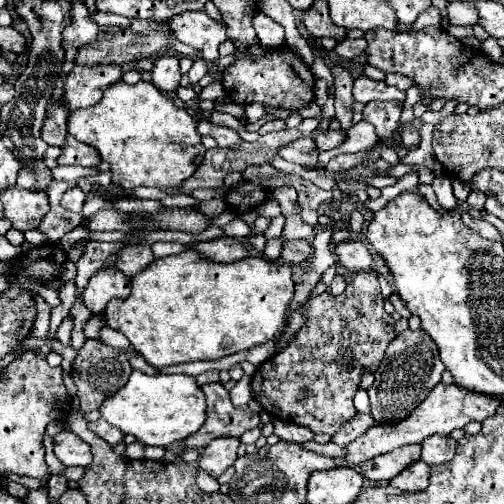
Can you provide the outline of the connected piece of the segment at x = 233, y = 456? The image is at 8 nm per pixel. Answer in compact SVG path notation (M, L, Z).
M218 437L216 441L210 441L208 447L204 447L204 451L198 457L198 467L210 477L218 479L238 459L238 447L238 439Z

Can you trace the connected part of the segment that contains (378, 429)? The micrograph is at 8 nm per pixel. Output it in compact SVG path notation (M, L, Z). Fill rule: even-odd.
M438 383L436 389L432 389L432 393L406 419L396 421L396 423L376 423L356 441L348 443L344 461L350 465L360 465L396 447L422 443L430 435L450 435L454 429L462 429L470 421L484 421L486 417L494 415L498 405L500 401L496 401L496 397L480 397L480 393L464 393L464 389L456 389L456 385Z

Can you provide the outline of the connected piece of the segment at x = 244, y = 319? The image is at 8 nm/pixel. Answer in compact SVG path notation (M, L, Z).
M186 249L180 255L156 259L144 273L132 277L132 293L124 301L110 301L106 321L112 329L122 331L130 345L156 369L188 363L216 361L226 355L252 349L276 339L288 319L286 311L294 297L292 269L284 263L272 263L262 257L244 257L234 263L212 263L200 259L196 251Z

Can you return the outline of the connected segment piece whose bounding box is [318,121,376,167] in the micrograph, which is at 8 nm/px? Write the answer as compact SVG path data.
M360 121L360 123L356 123L356 125L352 125L348 129L348 137L346 137L346 141L340 147L320 153L318 165L324 165L325 167L330 159L340 154L350 153L350 151L356 153L356 151L360 151L364 147L370 147L374 143L376 143L376 131L366 121Z

